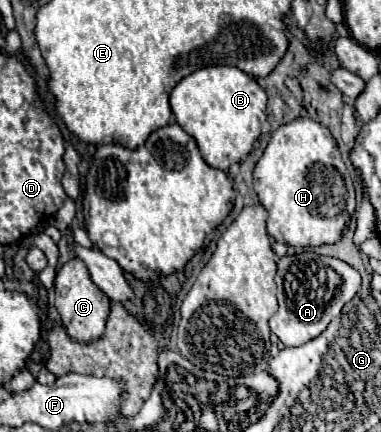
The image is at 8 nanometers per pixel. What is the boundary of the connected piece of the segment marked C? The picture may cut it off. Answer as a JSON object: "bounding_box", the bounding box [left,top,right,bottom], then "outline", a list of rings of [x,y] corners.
{"bounding_box":[56,259,110,343],"outline":[[[70,259],[58,273],[56,273],[56,309],[62,317],[62,325],[70,339],[78,343],[92,343],[94,339],[102,337],[106,327],[106,319],[110,313],[110,299],[104,291],[100,291],[88,277],[88,271],[80,259]]]}

